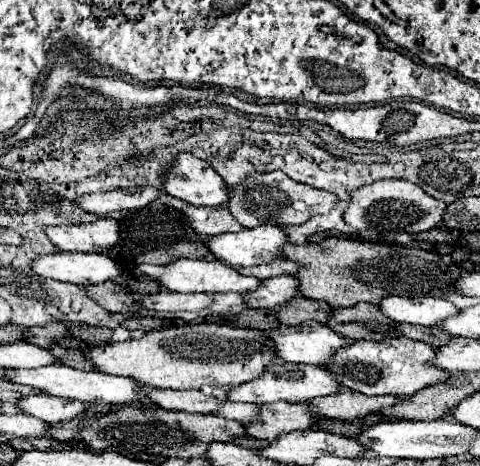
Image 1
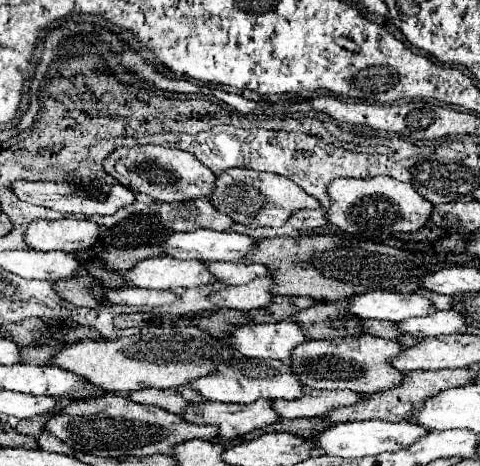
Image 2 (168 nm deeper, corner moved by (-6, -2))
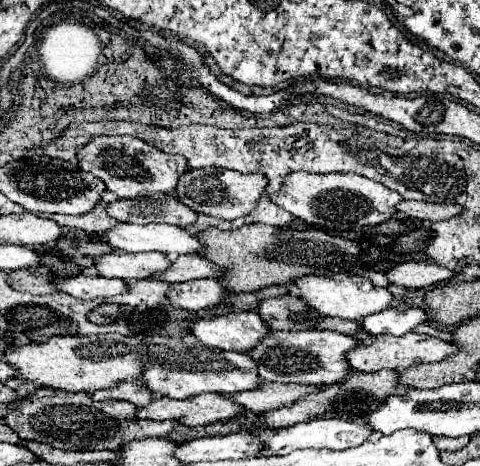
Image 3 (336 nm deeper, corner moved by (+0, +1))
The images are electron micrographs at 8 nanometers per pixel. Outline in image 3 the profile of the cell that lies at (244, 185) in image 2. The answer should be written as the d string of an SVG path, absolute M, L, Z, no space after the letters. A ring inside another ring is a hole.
M199 168L199 170L187 170L179 178L173 196L191 210L195 210L197 214L209 214L215 218L231 220L249 214L255 208L257 200L261 198L265 186L267 178L263 174L241 174L221 168Z

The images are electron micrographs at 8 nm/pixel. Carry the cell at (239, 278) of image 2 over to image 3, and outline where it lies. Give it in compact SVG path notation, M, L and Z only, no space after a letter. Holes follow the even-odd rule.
M183 254L177 256L165 274L157 274L157 278L151 280L161 280L161 282L187 282L195 278L219 278L221 270L217 264L197 256L197 254Z

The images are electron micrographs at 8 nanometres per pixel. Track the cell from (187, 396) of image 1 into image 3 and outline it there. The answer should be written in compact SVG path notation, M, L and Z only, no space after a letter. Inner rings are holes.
M129 380L129 382L119 382L117 386L111 386L109 390L95 390L91 394L93 400L107 400L107 398L115 398L115 400L125 400L135 404L137 408L143 408L151 402L151 394L145 386L137 384L137 380Z

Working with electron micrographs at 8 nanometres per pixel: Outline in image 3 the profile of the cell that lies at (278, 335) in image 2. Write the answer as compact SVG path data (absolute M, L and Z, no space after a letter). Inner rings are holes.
M231 312L225 316L199 318L189 330L205 346L233 352L251 350L269 332L257 312Z

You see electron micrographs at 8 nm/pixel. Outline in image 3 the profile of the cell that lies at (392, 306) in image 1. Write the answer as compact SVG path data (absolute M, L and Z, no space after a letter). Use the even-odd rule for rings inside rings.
M345 272L325 274L325 276L307 274L301 278L295 278L293 286L297 288L299 298L305 304L309 304L313 310L317 310L321 316L335 316L335 318L355 320L355 322L361 320L363 316L369 316L369 314L389 308L389 302L391 302L391 292L387 288L375 286L369 278L345 274Z

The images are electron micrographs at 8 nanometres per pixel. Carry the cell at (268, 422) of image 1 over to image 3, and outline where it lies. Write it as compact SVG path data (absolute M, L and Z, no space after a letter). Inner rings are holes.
M197 394L185 400L153 398L145 408L137 410L137 418L177 420L185 426L203 426L217 420L229 420L243 412L241 406L219 394Z

